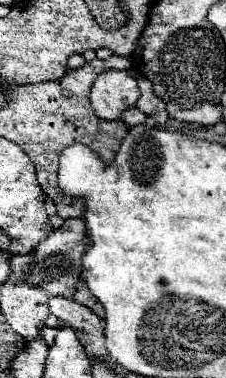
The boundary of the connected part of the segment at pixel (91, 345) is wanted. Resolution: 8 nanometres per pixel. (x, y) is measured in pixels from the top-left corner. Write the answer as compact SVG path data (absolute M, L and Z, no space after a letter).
M51 297L49 311L65 325L71 325L77 331L79 341L83 343L89 359L95 357L103 361L109 359L105 349L105 339L103 339L105 323L101 317L87 311L87 307L83 307L81 303L75 303L75 299L67 299L67 297Z

